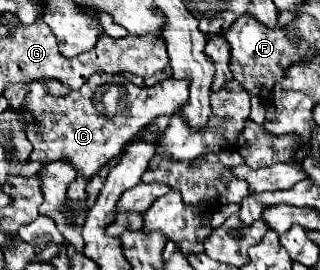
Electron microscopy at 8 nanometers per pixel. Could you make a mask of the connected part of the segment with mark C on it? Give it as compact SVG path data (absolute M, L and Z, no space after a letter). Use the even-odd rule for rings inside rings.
M93 74L77 92L55 96L43 82L31 82L31 90L19 108L25 122L25 136L33 144L31 160L45 166L47 162L55 162L55 158L67 158L79 170L79 178L67 190L67 204L77 214L85 206L85 184L91 174L117 156L123 144L153 118L177 114L189 100L189 84L189 80L171 80L151 88L139 88L119 74Z

